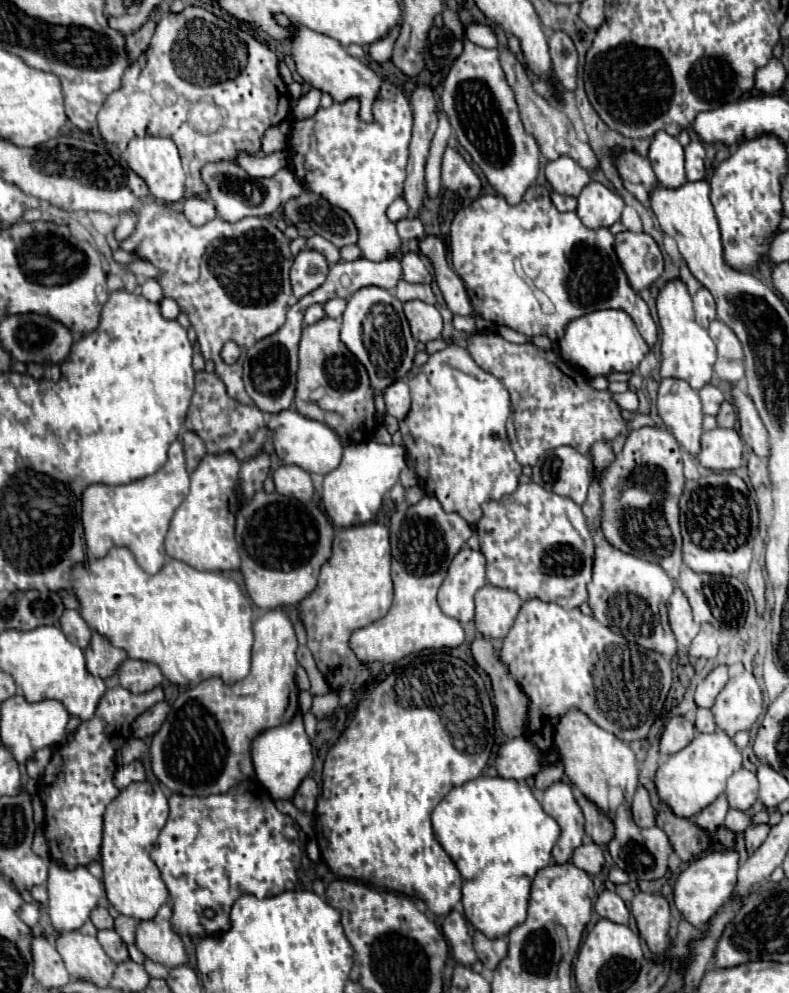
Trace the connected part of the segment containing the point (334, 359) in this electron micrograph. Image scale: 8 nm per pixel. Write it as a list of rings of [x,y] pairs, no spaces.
[[[324,316],[312,326],[302,330],[300,340],[300,368],[296,388],[296,410],[312,420],[324,420],[332,424],[344,444],[370,440],[376,430],[374,392],[366,368],[352,356],[352,352],[340,340],[340,320]]]

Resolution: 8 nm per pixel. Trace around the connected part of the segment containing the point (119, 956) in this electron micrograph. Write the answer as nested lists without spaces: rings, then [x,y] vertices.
[[[100,930],[98,932],[98,942],[100,946],[104,948],[104,952],[116,962],[124,962],[128,958],[128,950],[126,950],[126,944],[122,942],[122,938],[114,932],[114,930]]]

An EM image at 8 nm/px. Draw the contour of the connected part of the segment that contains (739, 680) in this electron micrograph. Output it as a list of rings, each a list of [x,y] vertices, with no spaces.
[[[742,672],[730,678],[712,706],[716,726],[728,736],[748,730],[756,722],[760,712],[762,692],[754,674],[750,672]]]

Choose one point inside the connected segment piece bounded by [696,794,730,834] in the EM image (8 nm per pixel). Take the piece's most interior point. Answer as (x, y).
(710, 819)

